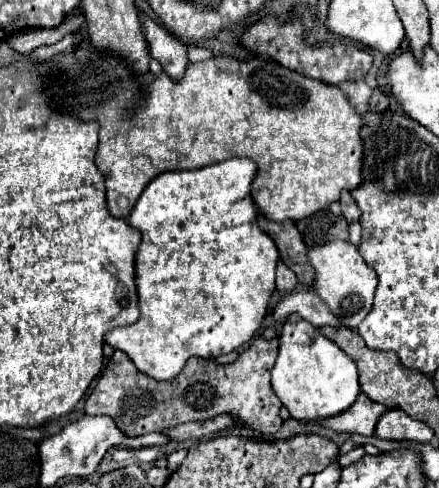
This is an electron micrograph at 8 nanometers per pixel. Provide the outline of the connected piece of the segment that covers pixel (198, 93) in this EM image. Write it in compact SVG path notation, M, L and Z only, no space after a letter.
M91 46L59 54L51 64L57 68L53 86L55 104L73 116L77 114L83 120L97 120L101 124L97 168L105 176L109 212L117 218L131 214L143 188L155 176L169 170L201 168L231 156L247 156L259 164L253 198L261 214L269 220L303 220L337 202L341 190L355 190L361 184L363 138L359 132L363 118L349 104L341 86L301 76L259 58L239 62L231 56L217 56L189 64L183 82L173 82L167 74L147 74L147 88L143 90L139 90L139 82L131 78L125 62L109 54L97 54Z

